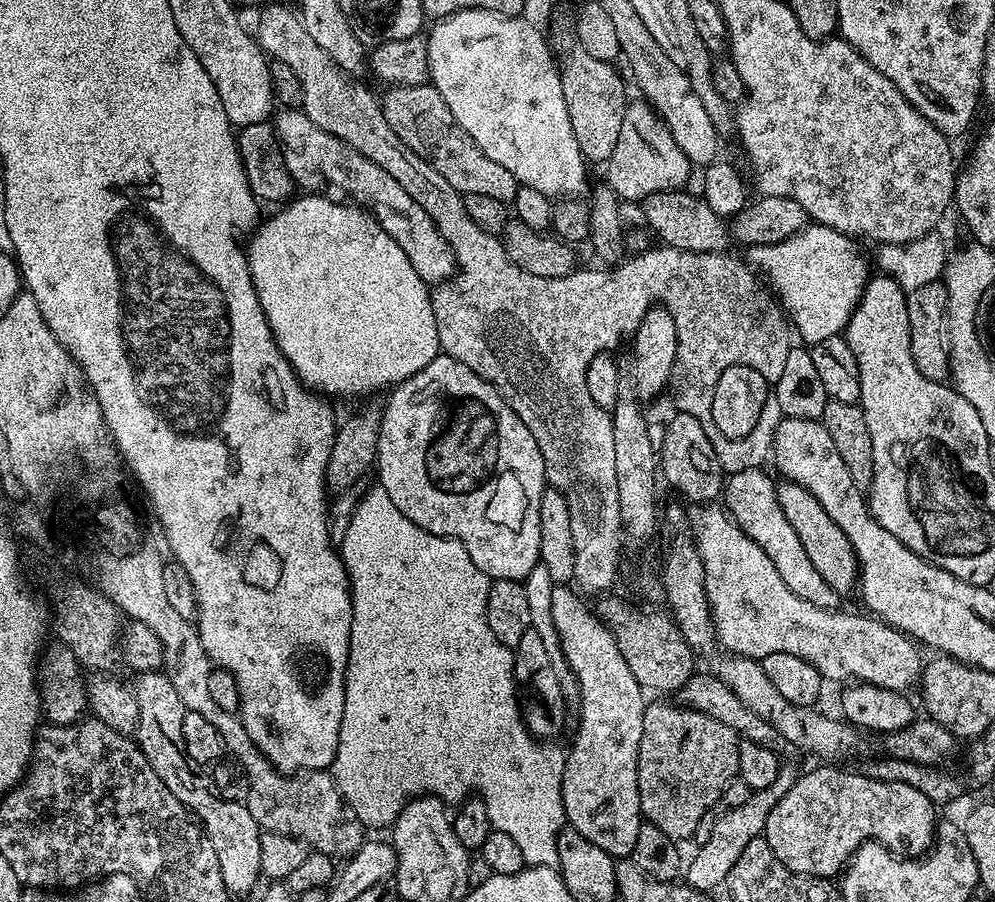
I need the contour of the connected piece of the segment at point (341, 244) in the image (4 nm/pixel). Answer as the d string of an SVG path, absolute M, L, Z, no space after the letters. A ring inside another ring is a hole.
M316 194L300 195L287 201L281 212L269 220L267 217L246 244L248 269L272 337L292 363L301 384L311 386L317 393L328 398L352 396L354 387L360 392L375 389L383 393L441 355L438 330L432 323L429 285L371 212L351 203L335 204L324 196L312 196Z

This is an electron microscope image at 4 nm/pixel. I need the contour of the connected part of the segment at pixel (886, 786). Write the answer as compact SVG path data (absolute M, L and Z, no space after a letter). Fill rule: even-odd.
M836 766L824 767L828 768L816 768L805 776L804 773L797 775L794 786L786 790L774 810L770 810L770 818L766 818L762 835L782 866L798 874L836 878L847 868L852 855L868 840L876 840L884 848L905 858L922 856L931 849L936 838L938 808L930 798L926 798L926 794L922 794L922 790L914 790L914 786L893 780L875 780L860 775L856 770L843 772L840 768L832 768Z

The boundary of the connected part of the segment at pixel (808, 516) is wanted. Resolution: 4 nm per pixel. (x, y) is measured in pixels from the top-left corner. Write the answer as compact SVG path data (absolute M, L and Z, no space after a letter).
M780 482L776 487L776 501L782 508L782 514L786 516L786 522L794 528L794 534L798 534L798 542L802 542L803 549L806 550L806 558L810 558L810 566L826 578L826 582L838 594L844 594L857 587L858 565L856 555L842 530L838 530L838 522L822 510L822 505L818 503L818 498L810 494L810 490L802 490L802 486Z

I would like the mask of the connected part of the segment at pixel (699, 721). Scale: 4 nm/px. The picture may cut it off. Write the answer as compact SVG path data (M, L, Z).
M679 703L652 704L644 709L642 718L641 744L638 746L637 782L641 796L643 819L658 826L666 838L677 842L691 841L700 828L700 824L709 815L715 804L721 803L726 786L738 776L738 750L741 737L730 726L722 726L718 718L702 714L693 708L686 708Z

